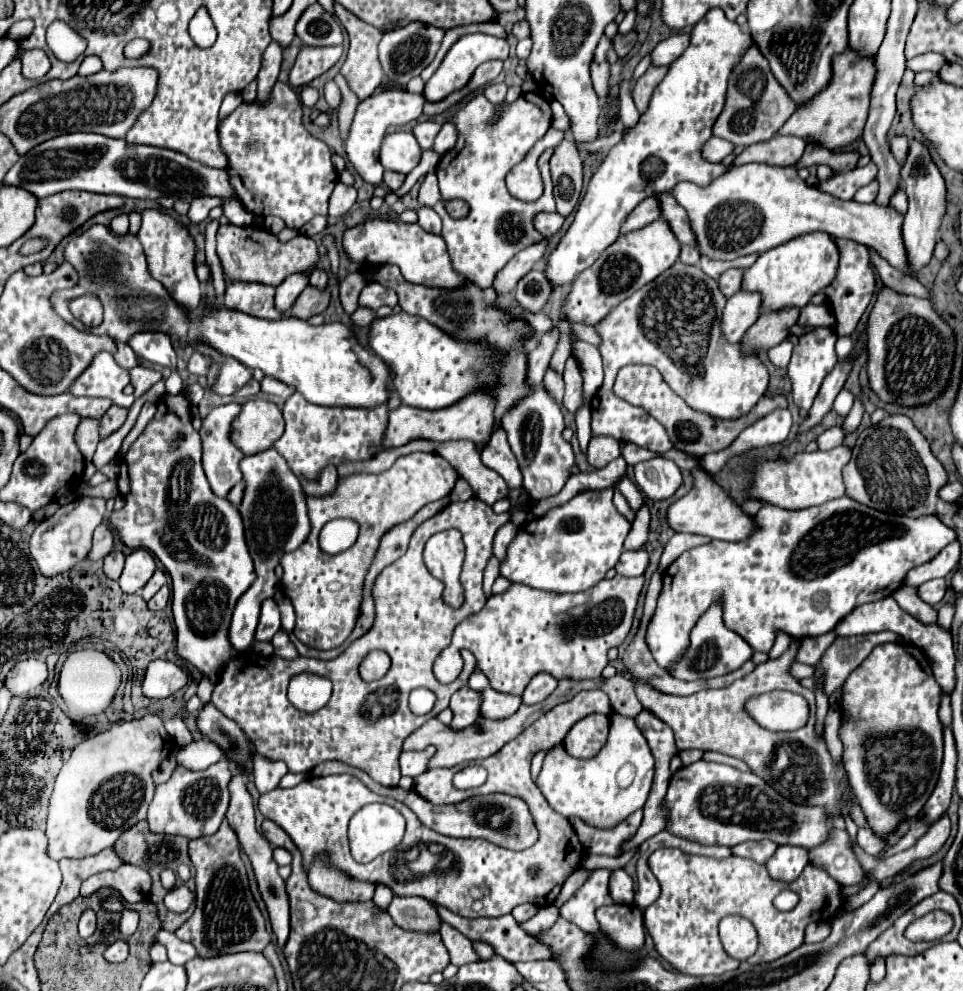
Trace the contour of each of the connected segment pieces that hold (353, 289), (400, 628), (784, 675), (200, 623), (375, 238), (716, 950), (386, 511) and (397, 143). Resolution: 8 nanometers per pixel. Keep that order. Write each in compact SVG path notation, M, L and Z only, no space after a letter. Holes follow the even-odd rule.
M360 269L356 273L350 273L342 283L340 283L340 301L342 301L342 307L348 315L352 315L356 309L358 309L358 295L360 291L368 285L368 277L366 273Z
M478 497L450 503L436 517L424 521L416 529L406 555L400 557L396 565L388 565L388 569L384 569L384 573L380 573L380 577L376 579L376 621L366 637L356 639L334 661L318 661L306 657L286 661L278 655L262 657L254 651L238 653L222 669L220 679L214 687L216 707L246 729L256 745L256 751L264 759L284 761L290 773L308 773L324 761L340 761L358 769L362 767L376 783L386 787L398 786L401 778L398 758L404 739L425 723L426 719L435 717L442 709L446 709L450 697L460 687L467 685L470 673L476 669L474 655L467 649L461 649L464 666L456 681L450 685L440 685L432 675L432 663L438 653L450 645L456 625L478 613L486 603L486 597L482 593L482 573L488 559L492 557L494 535L508 521L512 521L510 511L496 515L492 507ZM450 527L456 527L466 543L466 559L460 575L460 583L464 587L464 603L458 609L444 603L442 581L432 577L422 561L422 549L426 541L434 533ZM376 649L386 651L392 665L382 679L366 683L360 677L358 667L364 657ZM302 671L316 673L334 683L330 701L314 713L300 711L288 701L288 683L294 675ZM416 687L430 689L436 695L434 709L426 715L414 715L410 711L408 695Z
M792 639L790 647L786 649L784 655L780 655L778 659L770 659L762 665L758 665L750 675L746 675L740 681L734 681L730 687L724 689L702 689L694 695L688 697L680 697L680 695L668 695L662 693L658 689L654 689L652 685L648 685L648 681L634 681L634 689L636 689L636 697L640 699L640 703L644 705L644 709L652 711L658 719L662 719L666 725L670 725L670 729L674 731L674 739L676 739L676 747L678 751L684 749L702 749L702 751L718 751L724 755L732 755L738 757L742 761L748 763L748 767L760 777L764 779L772 789L776 789L784 799L792 801L794 805L810 805L810 807L824 807L828 819L834 819L838 815L842 815L844 811L848 813L848 817L858 825L858 827L868 827L868 819L862 813L858 801L854 801L854 793L852 787L848 783L848 773L844 769L844 763L836 763L828 751L826 739L816 735L816 699L814 699L814 691L806 689L800 685L800 679L792 677L790 667L796 661L796 653L800 649L800 641ZM776 689L784 689L784 691L792 691L802 695L808 705L810 705L810 719L798 731L790 731L790 733L774 733L774 731L766 731L762 725L758 725L746 711L746 701Z
M164 393L162 399L156 403L154 421L146 425L146 429L140 433L140 437L132 443L130 451L120 461L118 489L120 495L126 499L126 505L122 511L114 511L110 515L110 523L130 549L144 547L162 561L162 565L172 577L174 587L172 614L176 626L177 653L192 665L196 665L202 671L202 675L216 681L220 669L234 657L234 649L232 645L228 645L228 625L234 605L238 597L256 581L256 571L244 541L240 513L228 499L220 499L212 493L212 489L208 489L200 457L202 443L198 431L192 427L190 421L188 399L182 393ZM176 433L184 433L186 437L178 445L178 449L170 449L170 443L176 437Z
M374 219L366 221L362 225L356 225L344 233L344 251L352 261L368 263L368 265L384 265L392 263L398 265L404 279L410 283L422 283L428 287L456 287L466 281L466 277L460 277L452 265L450 257L444 245L444 239L440 235L426 233L418 223L402 223L402 221L386 221L386 219Z
M672 847L654 851L648 865L658 879L662 893L648 909L644 909L644 925L660 957L682 975L722 975L740 965L740 961L730 959L718 937L718 923L726 915L746 917L758 931L760 945L748 963L770 963L804 943L806 925L812 921L814 913L828 905L830 897L836 895L836 909L844 901L842 885L832 879L824 867L814 863L808 863L802 875L790 885L770 879L766 867L758 863L752 865L752 859L732 857L728 861L712 861L704 856L686 855ZM784 887L800 895L800 903L788 913L782 913L772 905L774 897L784 891Z
M412 453L412 455L404 455L400 459L396 459L396 463L380 473L380 475L356 475L356 477L348 477L348 479L340 479L338 489L332 495L326 497L308 497L308 515L310 515L310 523L312 523L312 533L308 537L308 541L298 547L292 553L286 553L280 561L284 575L282 575L282 593L292 601L294 611L296 611L296 627L294 633L298 635L298 639L314 649L336 649L340 647L348 635L354 631L356 621L360 617L360 607L362 607L362 589L364 589L364 577L372 565L372 559L378 551L378 545L382 541L382 537L396 525L410 521L424 505L438 501L440 497L448 495L456 483L458 475L454 473L452 465L434 453ZM332 519L352 519L358 523L360 533L356 543L336 555L328 555L320 549L318 545L318 533L320 529L332 521Z
M396 131L384 139L380 149L380 161L386 169L396 169L398 173L410 173L420 163L418 141L412 133Z

